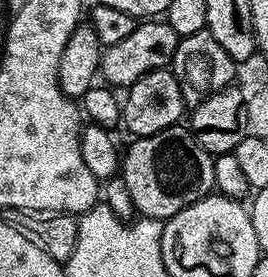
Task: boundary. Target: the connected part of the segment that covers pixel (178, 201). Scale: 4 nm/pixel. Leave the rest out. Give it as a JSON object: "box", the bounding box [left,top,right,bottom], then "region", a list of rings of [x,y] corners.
{"box":[119,123,214,218],"region":[[[178,123],[155,135],[130,142],[129,150],[123,153],[119,176],[126,181],[136,212],[141,217],[171,218],[183,211],[183,207],[191,207],[191,203],[214,192],[214,154],[207,152],[184,124]]]}

